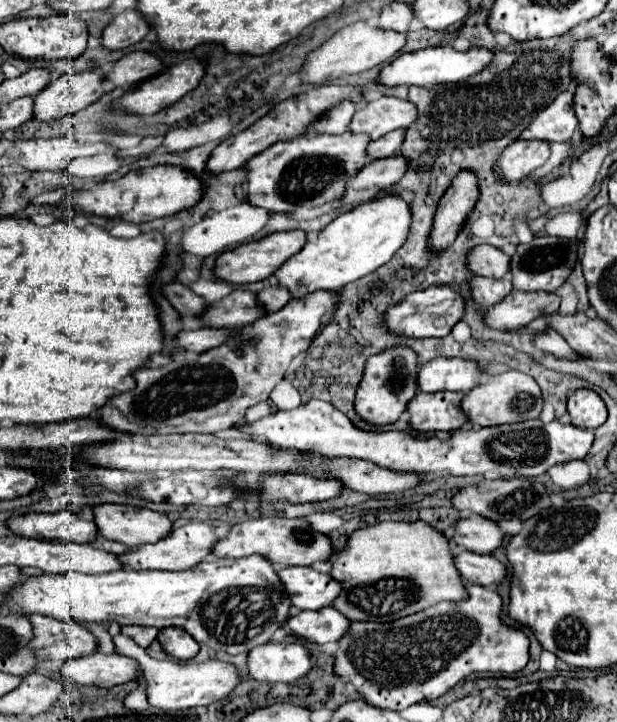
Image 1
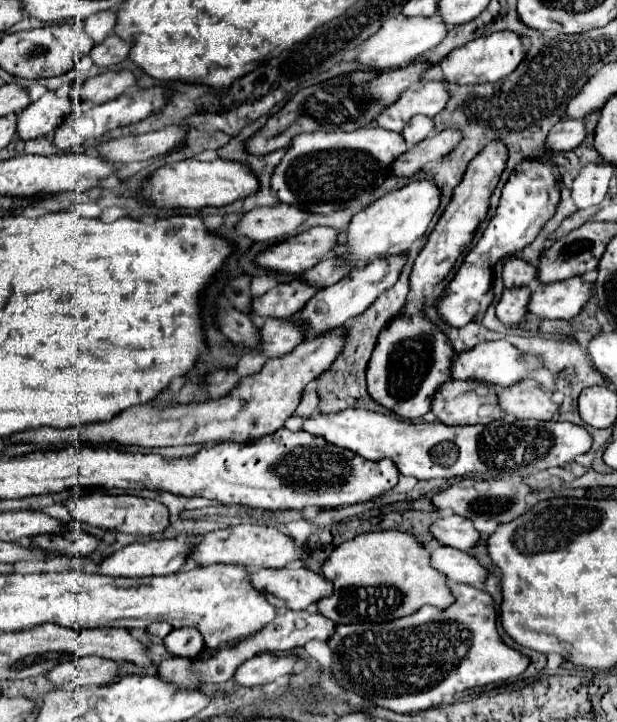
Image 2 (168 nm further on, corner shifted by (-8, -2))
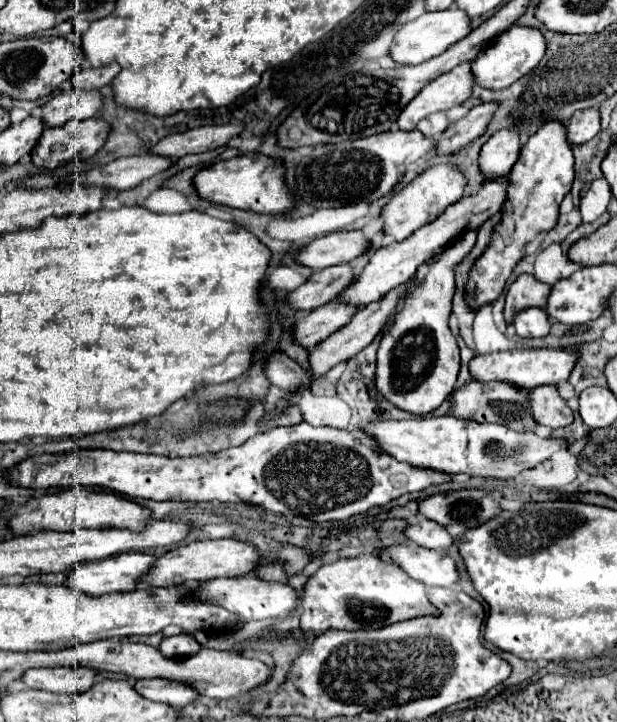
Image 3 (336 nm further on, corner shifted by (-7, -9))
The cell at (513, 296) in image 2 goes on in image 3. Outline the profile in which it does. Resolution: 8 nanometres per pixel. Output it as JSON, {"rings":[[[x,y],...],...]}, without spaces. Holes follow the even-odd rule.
{"rings":[[[527,308],[513,322],[513,330],[521,338],[545,338],[549,328],[549,316],[543,308]]]}

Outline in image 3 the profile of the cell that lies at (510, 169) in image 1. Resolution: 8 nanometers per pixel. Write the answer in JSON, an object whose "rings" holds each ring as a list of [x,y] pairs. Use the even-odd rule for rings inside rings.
{"rings":[[[583,108],[571,116],[567,122],[569,142],[571,144],[583,144],[591,140],[601,130],[601,114],[599,108]]]}

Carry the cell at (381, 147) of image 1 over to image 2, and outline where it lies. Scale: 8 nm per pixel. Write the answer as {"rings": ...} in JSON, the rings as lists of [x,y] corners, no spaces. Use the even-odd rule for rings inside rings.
{"rings":[[[416,115],[416,117],[404,127],[402,135],[404,135],[406,145],[412,147],[412,145],[420,143],[422,139],[426,139],[428,135],[432,135],[432,131],[434,131],[434,121],[428,119],[428,117],[424,117],[424,115]]]}

